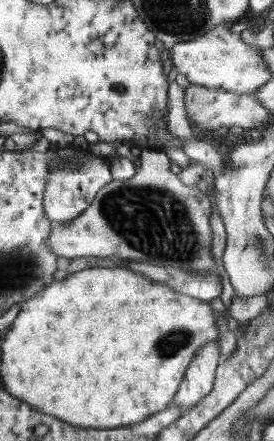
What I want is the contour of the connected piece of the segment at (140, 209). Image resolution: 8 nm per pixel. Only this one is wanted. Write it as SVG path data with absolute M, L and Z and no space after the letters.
M143 148L140 155L141 168L134 177L127 180L113 179L107 187L99 192L95 199L95 203L92 204L78 219L71 221L70 223L62 223L53 226L52 233L50 234L49 246L55 251L57 256L67 257L72 260L75 257L112 257L116 256L122 261L132 261L141 263L148 263L149 265L161 266L161 267L174 267L180 268L186 272L212 272L216 273L216 261L213 256L213 241L214 232L211 226L211 215L213 214L213 203L208 198L207 193L202 193L200 189L196 189L195 186L190 187L186 183L180 181L180 177L174 171L172 171L172 163L170 157L167 155L165 149L150 149Z

